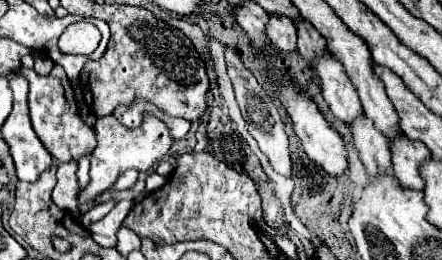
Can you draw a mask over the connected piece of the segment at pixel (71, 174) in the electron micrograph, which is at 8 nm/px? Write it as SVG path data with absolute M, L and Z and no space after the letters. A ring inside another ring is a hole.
M59 164L57 186L53 188L53 202L69 212L77 214L77 164Z

